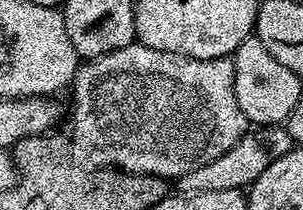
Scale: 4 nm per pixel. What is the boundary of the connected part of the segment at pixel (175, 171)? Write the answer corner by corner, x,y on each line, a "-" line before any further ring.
136,41
116,51
105,53
100,59
88,59
80,62
73,80
74,87
75,104
69,107
69,119
71,115
69,138
77,152
78,162
88,169
118,169
132,171
138,175
156,175
168,181
175,181
179,176
189,173
189,169
197,169
197,165
209,165
209,161
213,161
213,157
221,157
221,153
233,149
233,145
237,145
237,141
241,141
241,137
249,130
245,113
241,113
241,105
237,105
235,65
230,58
190,59
187,55
174,55
165,53
161,49
149,49
149,45

